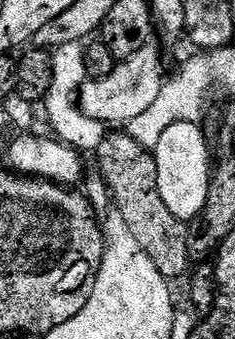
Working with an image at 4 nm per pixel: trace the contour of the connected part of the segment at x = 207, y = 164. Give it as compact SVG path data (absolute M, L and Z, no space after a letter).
M184 120L170 126L153 149L156 158L156 180L167 210L183 221L193 220L205 211L211 183L211 156L204 132L196 121Z

